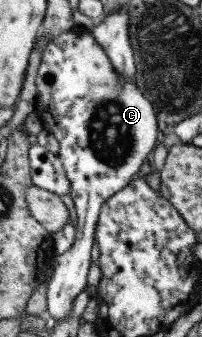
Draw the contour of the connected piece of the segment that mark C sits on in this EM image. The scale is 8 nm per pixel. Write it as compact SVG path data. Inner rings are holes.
M70 29L56 34L44 47L34 79L34 112L42 123L43 133L56 139L64 176L70 184L70 199L77 224L74 241L68 251L53 257L53 274L46 285L46 313L55 320L69 316L71 303L86 288L95 223L102 203L123 189L138 173L142 161L158 144L157 120L150 102L141 94L133 79L121 76L112 66L99 43L85 30Z

